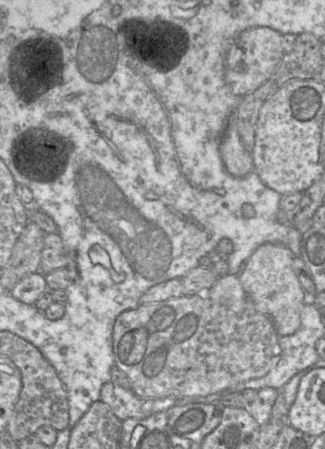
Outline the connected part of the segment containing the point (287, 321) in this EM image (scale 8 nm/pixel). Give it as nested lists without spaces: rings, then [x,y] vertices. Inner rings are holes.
[[[278,243],[260,245],[245,262],[238,277],[242,288],[256,309],[268,316],[279,336],[294,334],[301,325],[301,312],[306,304],[306,292],[293,270],[295,256],[289,248]]]

